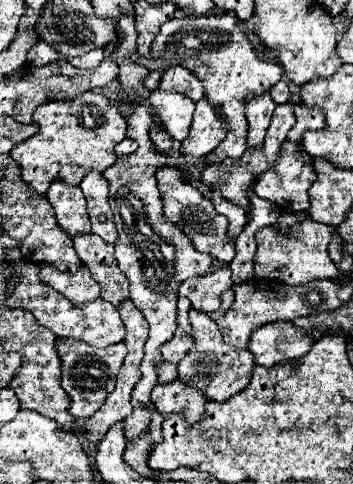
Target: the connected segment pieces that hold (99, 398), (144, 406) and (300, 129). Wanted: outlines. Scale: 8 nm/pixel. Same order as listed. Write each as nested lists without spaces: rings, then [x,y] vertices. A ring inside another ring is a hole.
[[[57,338],[55,350],[59,354],[61,368],[63,368],[61,388],[71,398],[69,412],[77,420],[79,418],[89,418],[91,414],[95,414],[103,406],[103,400],[107,398],[107,394],[113,392],[115,378],[119,374],[119,368],[123,364],[123,358],[127,356],[127,346],[123,346],[123,342],[119,342],[115,346],[107,346],[107,348],[99,350],[99,348],[93,348],[93,346],[85,344],[83,340]]]
[[[115,90],[117,100],[123,104],[121,112],[127,120],[127,138],[139,144],[137,152],[131,156],[119,158],[103,178],[109,182],[109,204],[113,210],[113,220],[119,230],[119,238],[115,242],[115,258],[121,272],[129,278],[131,284],[131,298],[133,304],[143,312],[149,322],[149,340],[145,342],[145,358],[141,362],[143,378],[137,382],[131,404],[133,414],[125,418],[125,440],[135,440],[149,430],[149,414],[155,406],[151,406],[151,390],[157,384],[157,362],[159,362],[159,346],[171,340],[177,330],[177,290],[179,284],[191,276],[203,276],[211,272],[211,256],[201,254],[195,250],[191,240],[185,236],[181,228],[171,224],[163,216],[163,200],[157,186],[155,172],[167,166],[163,154],[149,140],[149,126],[153,122],[151,108],[143,104],[127,104],[119,90]]]
[[[295,104],[295,116],[297,116],[297,122],[295,122],[295,126],[291,128],[291,132],[287,136],[291,142],[301,142],[305,132],[325,126],[325,116],[323,116],[323,110],[319,110],[319,108],[311,110],[307,106]]]

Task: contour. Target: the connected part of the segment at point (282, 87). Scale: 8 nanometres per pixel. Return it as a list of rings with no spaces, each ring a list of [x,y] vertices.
[[[285,80],[277,82],[277,84],[269,90],[269,94],[271,94],[271,98],[275,100],[275,104],[285,104],[285,102],[289,100],[289,86],[287,86],[287,82],[285,82]]]

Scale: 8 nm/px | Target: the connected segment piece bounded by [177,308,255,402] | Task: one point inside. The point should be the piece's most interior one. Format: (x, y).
(218, 371)

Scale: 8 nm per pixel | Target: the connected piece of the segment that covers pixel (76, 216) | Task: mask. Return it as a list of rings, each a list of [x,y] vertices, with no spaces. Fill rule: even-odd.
[[[55,180],[47,192],[47,198],[55,210],[57,224],[69,234],[87,234],[91,232],[89,216],[85,210],[85,200],[81,188],[71,188],[59,180]]]

